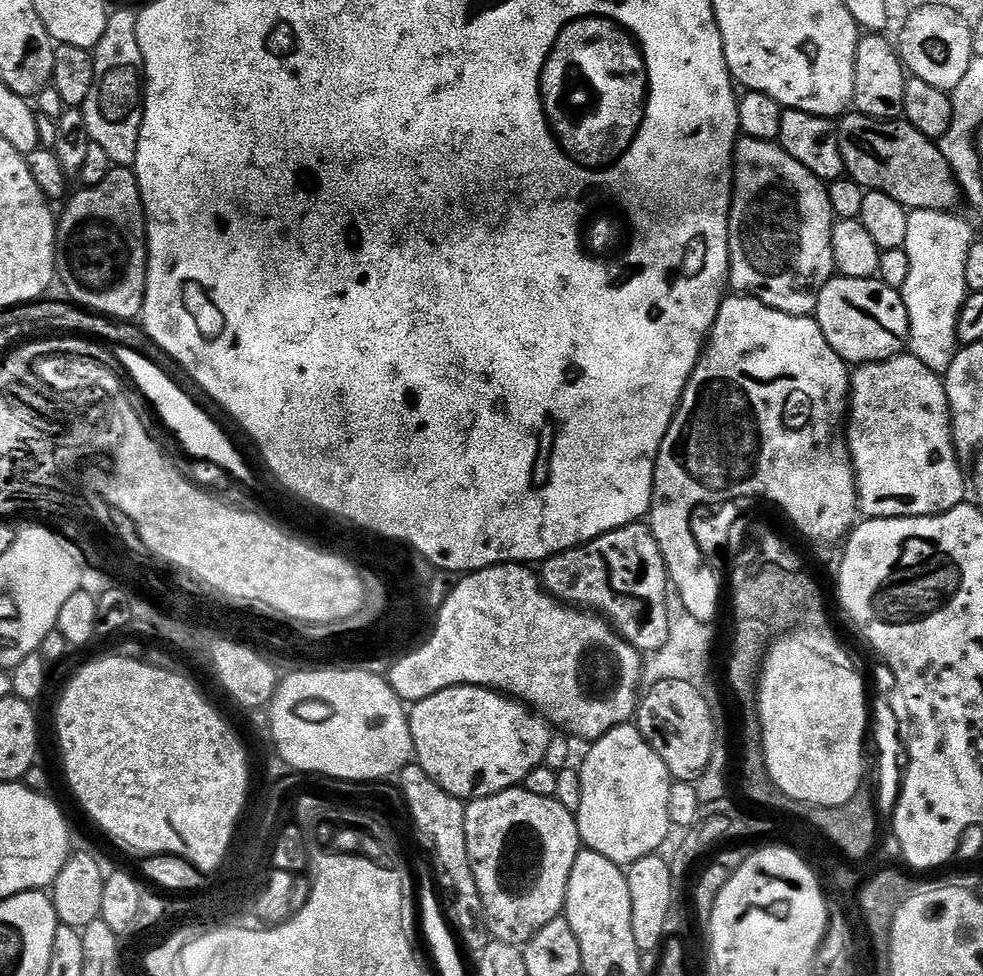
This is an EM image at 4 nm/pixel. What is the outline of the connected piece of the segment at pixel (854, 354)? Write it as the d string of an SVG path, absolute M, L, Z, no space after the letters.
M833 275L824 283L814 319L826 334L826 342L849 365L859 366L901 355L908 342L908 315L899 291L879 278Z

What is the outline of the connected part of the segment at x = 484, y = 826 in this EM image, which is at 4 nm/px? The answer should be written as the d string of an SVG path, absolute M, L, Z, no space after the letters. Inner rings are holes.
M517 786L481 800L467 801L464 817L466 850L474 870L474 882L478 882L478 894L482 894L484 922L491 939L523 946L546 926L546 922L561 919L570 870L574 870L574 858L578 858L582 850L575 815L555 798L538 798L538 794L530 794Z

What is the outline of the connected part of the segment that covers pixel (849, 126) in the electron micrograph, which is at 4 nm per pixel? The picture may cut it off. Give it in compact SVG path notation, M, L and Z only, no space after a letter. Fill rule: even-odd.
M848 114L836 124L844 171L865 190L890 194L909 210L952 212L962 200L956 176L940 152L937 141L914 130L907 120L879 120Z

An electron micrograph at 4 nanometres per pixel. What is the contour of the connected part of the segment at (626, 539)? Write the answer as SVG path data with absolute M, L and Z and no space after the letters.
M647 523L628 524L624 528L602 534L588 544L559 552L539 565L538 575L544 591L549 596L553 596L562 604L604 617L616 629L618 635L630 646L634 646L637 652L651 654L666 646L670 615L668 571L664 565L662 550L658 550L658 542Z

